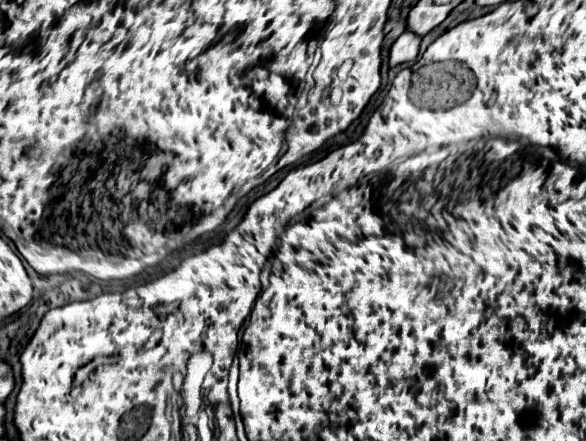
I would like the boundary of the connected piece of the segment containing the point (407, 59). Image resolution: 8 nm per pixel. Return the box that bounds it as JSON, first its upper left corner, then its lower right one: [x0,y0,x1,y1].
[388,31,422,67]

